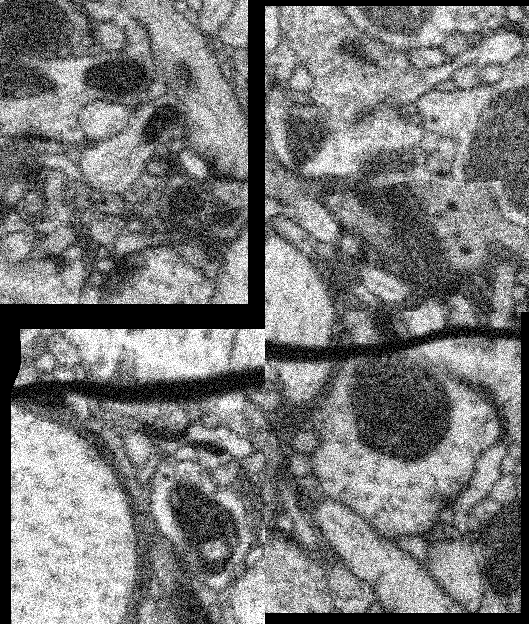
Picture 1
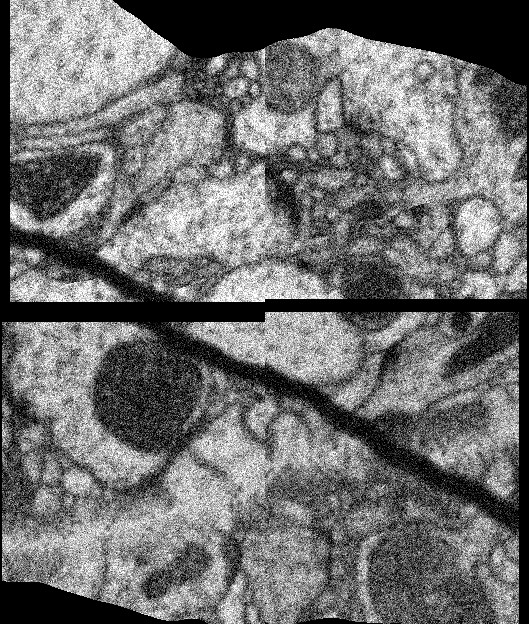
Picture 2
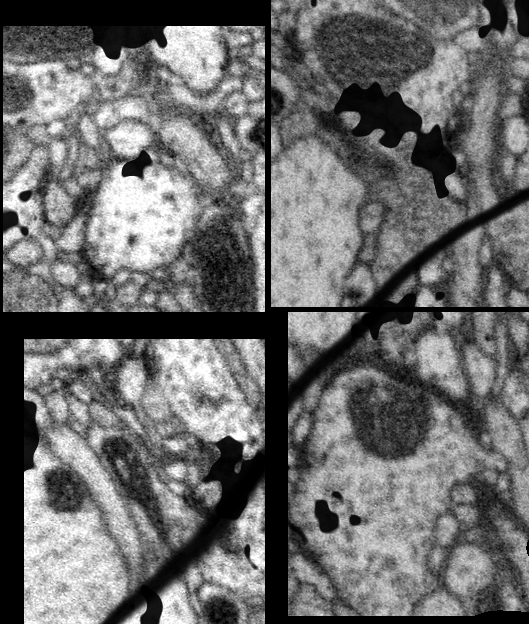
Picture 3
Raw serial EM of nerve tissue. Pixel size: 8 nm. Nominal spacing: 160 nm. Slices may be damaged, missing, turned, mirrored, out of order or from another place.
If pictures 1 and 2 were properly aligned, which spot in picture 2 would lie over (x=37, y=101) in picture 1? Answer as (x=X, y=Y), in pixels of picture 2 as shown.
(x=461, y=172)

